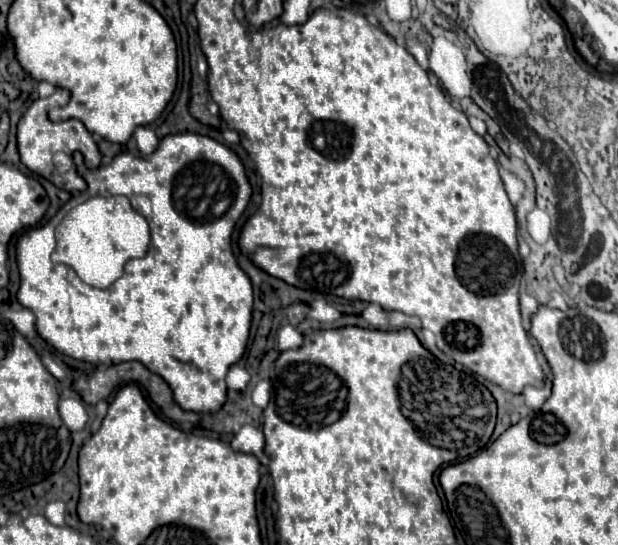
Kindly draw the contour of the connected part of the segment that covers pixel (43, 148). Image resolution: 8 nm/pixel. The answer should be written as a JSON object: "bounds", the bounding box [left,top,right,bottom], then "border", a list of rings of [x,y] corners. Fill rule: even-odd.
{"bounds":[17,88,101,186],"border":[[[57,88],[57,92],[49,98],[39,98],[35,100],[27,112],[21,116],[19,124],[17,124],[17,148],[19,148],[19,156],[21,162],[35,174],[47,178],[49,182],[53,182],[55,186],[63,186],[55,166],[53,166],[53,154],[57,152],[65,152],[65,154],[73,154],[73,152],[81,152],[85,158],[85,166],[87,168],[97,168],[101,162],[101,154],[97,150],[95,140],[91,138],[91,134],[87,132],[87,128],[81,124],[81,120],[61,120],[57,124],[53,124],[51,120],[47,120],[47,112],[51,108],[51,104],[67,104],[69,100],[69,92],[63,88]]]}

